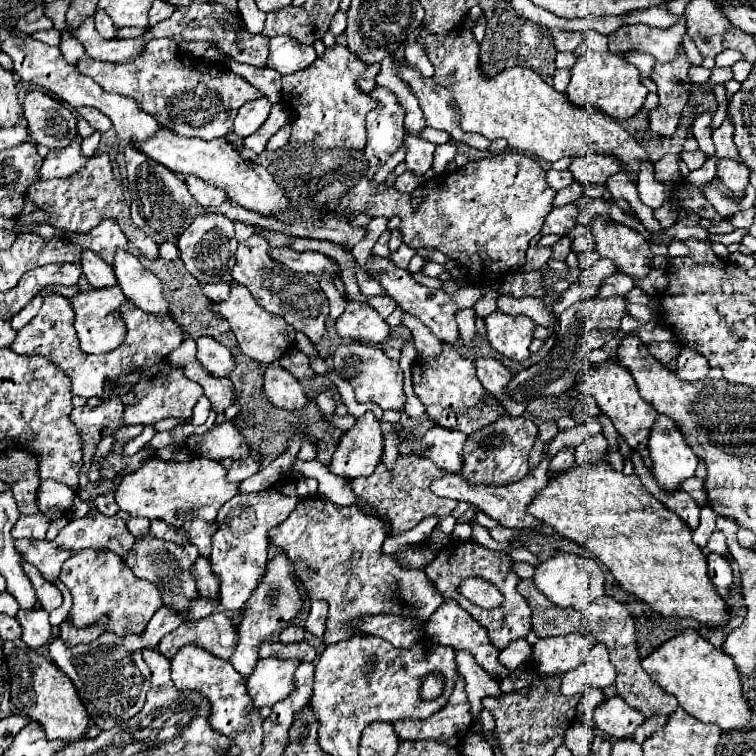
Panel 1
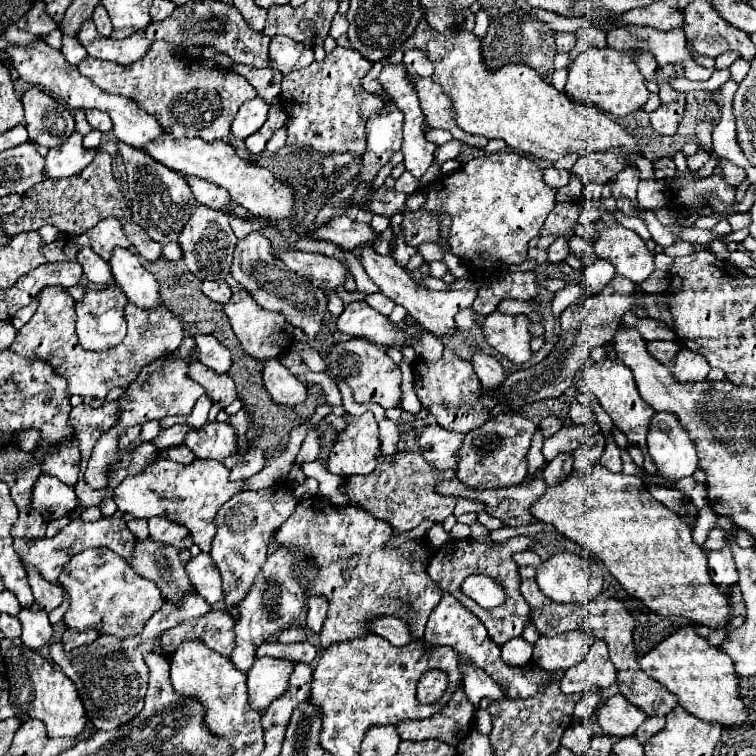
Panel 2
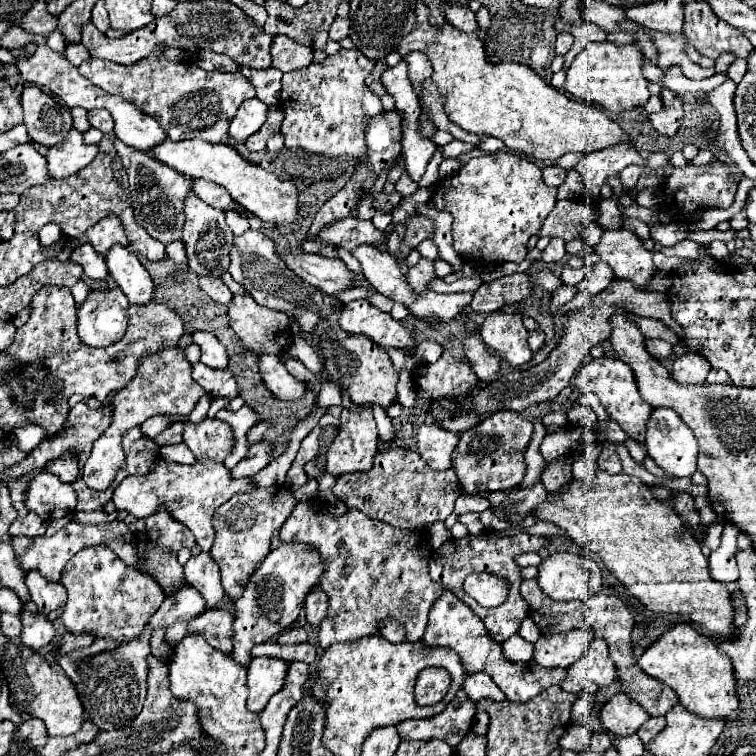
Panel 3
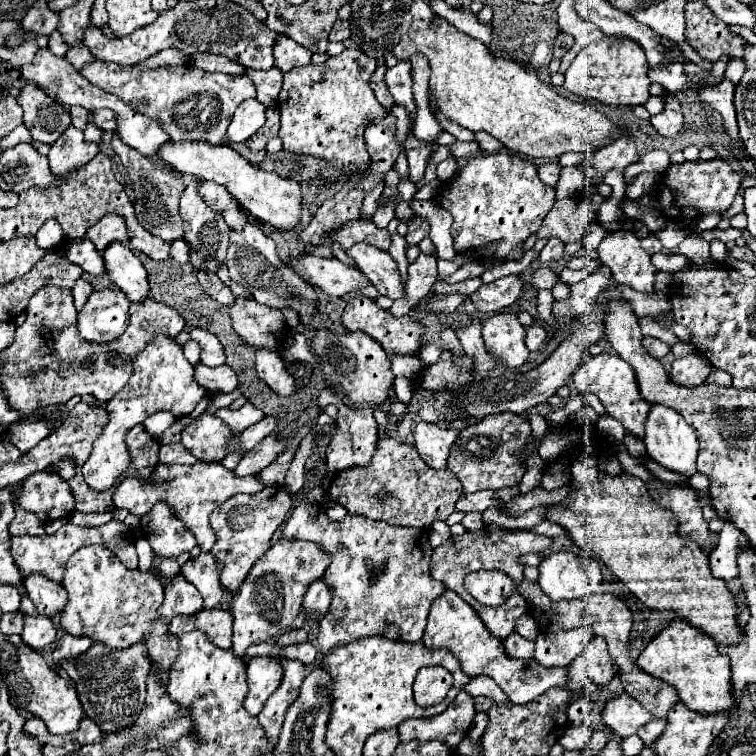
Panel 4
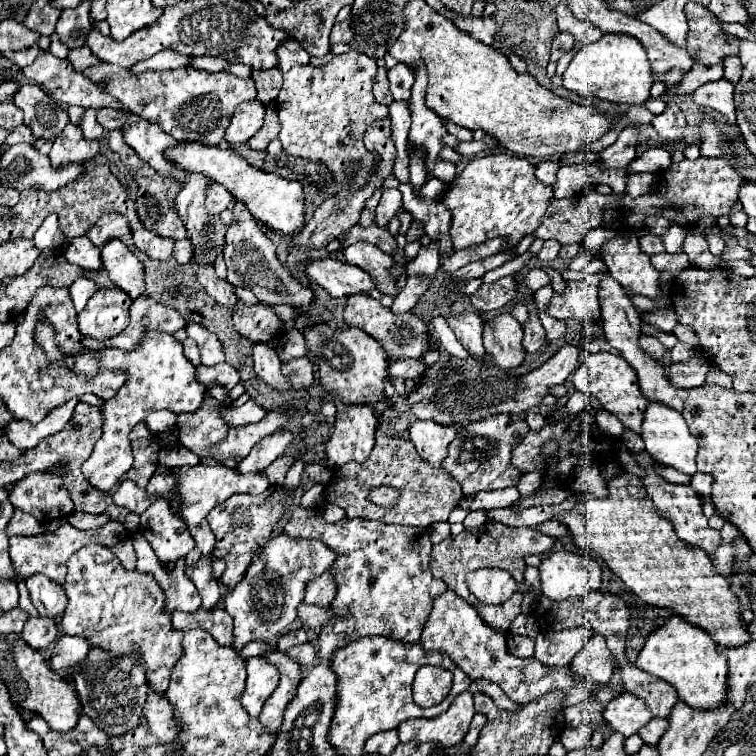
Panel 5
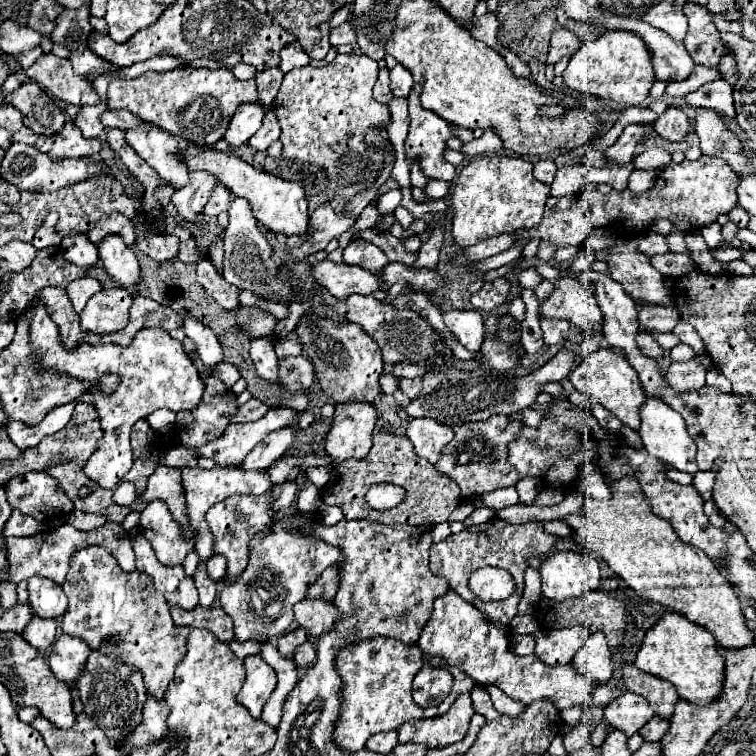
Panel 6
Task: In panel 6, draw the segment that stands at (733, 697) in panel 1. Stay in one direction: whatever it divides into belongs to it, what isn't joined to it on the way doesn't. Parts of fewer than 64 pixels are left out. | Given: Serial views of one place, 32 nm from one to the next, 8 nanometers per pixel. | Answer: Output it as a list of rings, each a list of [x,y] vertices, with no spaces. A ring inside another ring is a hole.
[[[666,612],[662,620],[646,632],[646,638],[638,650],[636,662],[640,670],[664,678],[672,682],[680,694],[682,700],[688,700],[692,704],[712,704],[722,694],[724,686],[724,656],[716,650],[716,640],[706,628],[700,628],[692,624],[688,618]]]

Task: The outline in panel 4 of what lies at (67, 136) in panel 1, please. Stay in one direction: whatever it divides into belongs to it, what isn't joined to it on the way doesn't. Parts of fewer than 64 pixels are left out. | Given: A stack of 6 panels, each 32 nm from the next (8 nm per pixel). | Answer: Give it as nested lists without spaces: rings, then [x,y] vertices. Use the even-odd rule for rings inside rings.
[[[34,84],[24,86],[18,104],[24,108],[24,124],[30,136],[42,144],[54,144],[70,126],[70,112]]]

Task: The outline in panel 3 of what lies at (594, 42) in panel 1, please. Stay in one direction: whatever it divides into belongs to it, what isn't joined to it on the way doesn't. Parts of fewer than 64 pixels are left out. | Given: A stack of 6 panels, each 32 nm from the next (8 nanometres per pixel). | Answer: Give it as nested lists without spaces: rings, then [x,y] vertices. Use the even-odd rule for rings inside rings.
[[[592,22],[590,24],[578,24],[570,32],[574,34],[576,42],[574,42],[572,50],[566,54],[564,68],[568,68],[572,64],[572,60],[576,58],[576,54],[580,54],[580,50],[584,50],[590,42],[602,42],[602,40],[606,40],[606,32],[600,30],[600,28],[596,28],[596,24],[592,24]]]

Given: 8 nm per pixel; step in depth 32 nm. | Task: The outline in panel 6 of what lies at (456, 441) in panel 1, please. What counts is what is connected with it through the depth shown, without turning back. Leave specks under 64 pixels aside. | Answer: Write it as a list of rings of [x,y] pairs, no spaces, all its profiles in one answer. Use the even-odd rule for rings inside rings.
[[[416,418],[408,424],[406,434],[414,444],[416,454],[426,458],[430,464],[436,464],[444,446],[454,438],[454,428],[446,428],[432,418]]]

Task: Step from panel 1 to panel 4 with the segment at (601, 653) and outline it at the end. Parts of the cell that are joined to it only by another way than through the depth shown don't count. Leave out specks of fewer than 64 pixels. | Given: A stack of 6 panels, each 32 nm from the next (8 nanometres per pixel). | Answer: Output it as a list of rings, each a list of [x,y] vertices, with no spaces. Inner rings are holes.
[[[594,636],[588,642],[588,648],[570,664],[568,668],[568,688],[572,692],[578,690],[596,690],[598,686],[606,686],[616,674],[616,668],[610,660],[606,640]]]

